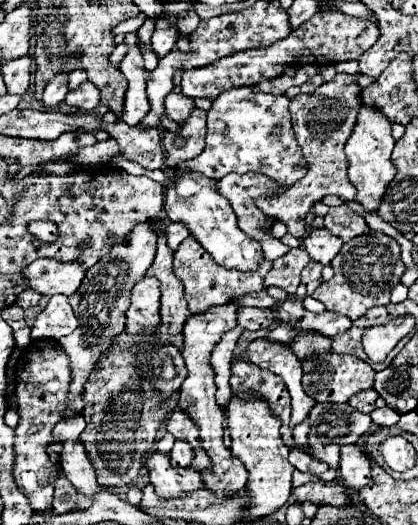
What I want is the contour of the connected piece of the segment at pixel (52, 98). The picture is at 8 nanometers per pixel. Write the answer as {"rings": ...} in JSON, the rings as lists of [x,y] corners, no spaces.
{"rings":[[[60,73],[60,75],[54,75],[50,79],[50,83],[46,85],[44,89],[44,97],[42,97],[42,103],[46,107],[54,107],[54,105],[60,105],[64,101],[68,93],[68,73]]]}

